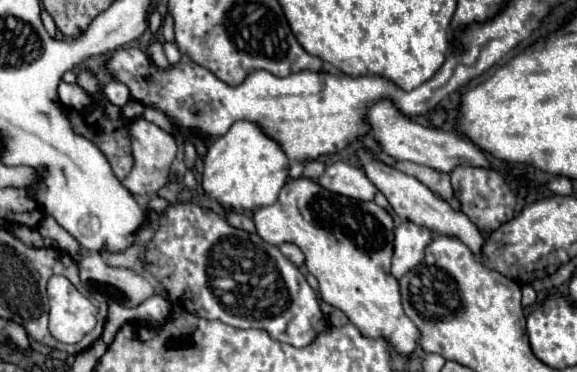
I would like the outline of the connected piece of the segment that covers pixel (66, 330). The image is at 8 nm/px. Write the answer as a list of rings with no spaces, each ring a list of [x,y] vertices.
[[[53,275],[47,283],[51,301],[49,331],[61,343],[79,343],[95,327],[95,305],[83,297],[63,275]]]

